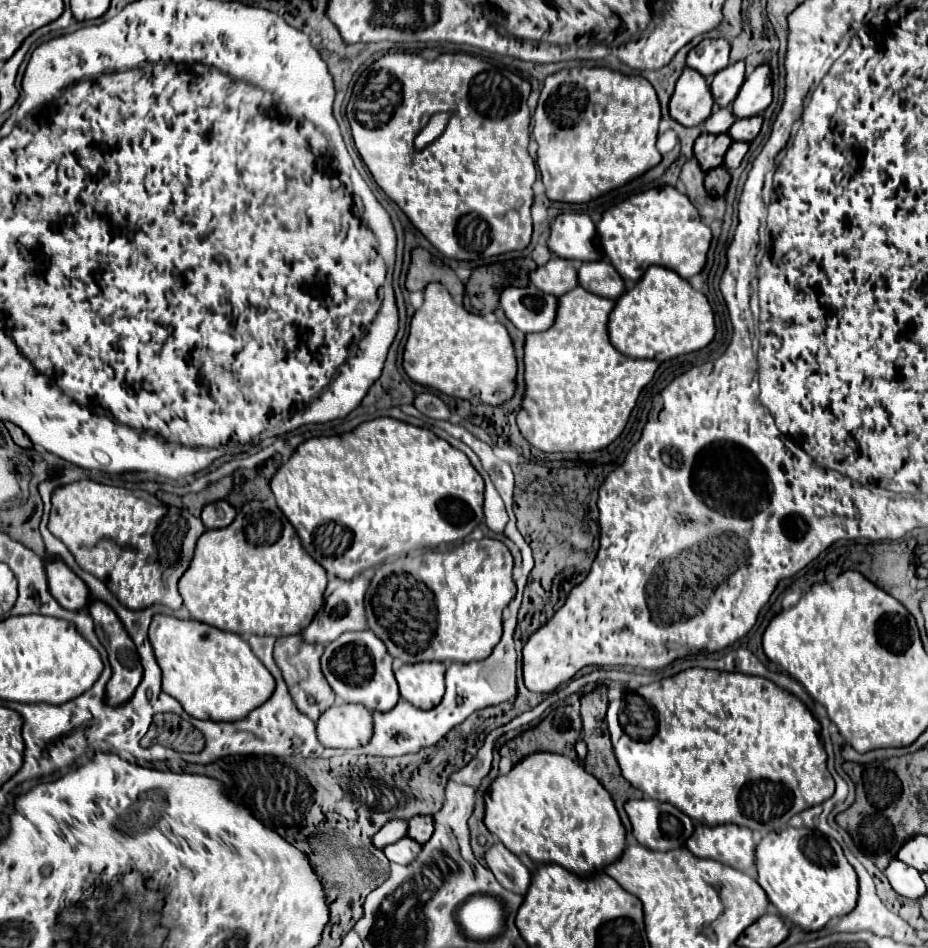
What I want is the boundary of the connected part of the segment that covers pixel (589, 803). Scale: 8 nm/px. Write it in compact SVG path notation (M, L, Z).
M534 753L512 767L508 775L500 775L486 793L484 823L510 851L528 855L534 863L556 863L580 877L592 877L614 863L626 849L626 829L614 807L610 793L598 779L584 771L578 761L558 753Z

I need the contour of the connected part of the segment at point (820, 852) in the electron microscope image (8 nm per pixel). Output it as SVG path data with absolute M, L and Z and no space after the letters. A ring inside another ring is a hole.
M784 829L782 833L770 833L766 835L758 847L756 847L756 869L758 869L758 883L766 891L768 899L784 919L790 919L794 925L806 929L806 931L818 931L822 929L832 917L844 917L848 915L858 901L858 875L854 867L844 857L840 845L818 831L812 829Z

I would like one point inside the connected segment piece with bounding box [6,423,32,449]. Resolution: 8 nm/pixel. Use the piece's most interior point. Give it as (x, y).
(20, 438)

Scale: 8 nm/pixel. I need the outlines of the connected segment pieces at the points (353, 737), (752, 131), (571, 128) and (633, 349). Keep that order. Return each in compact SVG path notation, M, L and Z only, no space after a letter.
M332 705L316 723L324 747L354 749L372 737L372 713L362 705Z
M754 115L754 117L748 117L748 119L736 121L730 127L728 135L734 141L752 141L760 133L760 127L762 127L762 115Z
M574 67L550 75L532 125L548 199L588 203L656 167L662 161L656 149L658 123L660 103L644 77L628 77L600 67Z
M652 265L640 283L616 301L610 313L608 333L612 345L628 357L668 361L704 349L716 335L716 323L704 293L696 291L676 271Z

